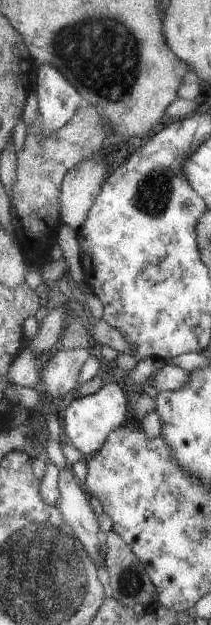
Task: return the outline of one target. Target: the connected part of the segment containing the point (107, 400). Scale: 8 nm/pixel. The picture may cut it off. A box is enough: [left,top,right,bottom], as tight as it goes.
[60,383,128,457]

